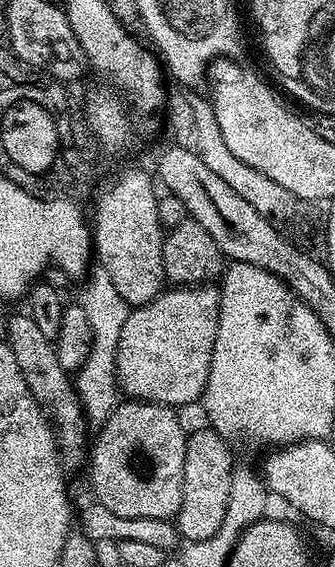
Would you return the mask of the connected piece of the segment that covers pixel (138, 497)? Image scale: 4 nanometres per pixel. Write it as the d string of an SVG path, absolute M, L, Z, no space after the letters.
M124 399L115 405L115 409L109 414L107 420L98 425L99 437L94 437L93 447L89 452L89 468L91 464L91 488L95 491L94 499L98 503L109 506L113 514L121 514L121 518L161 518L171 520L179 512L181 506L181 494L183 493L183 479L185 478L185 446L189 435L188 429L183 429L179 421L180 413L176 409L169 408L165 404L148 404L146 400Z

